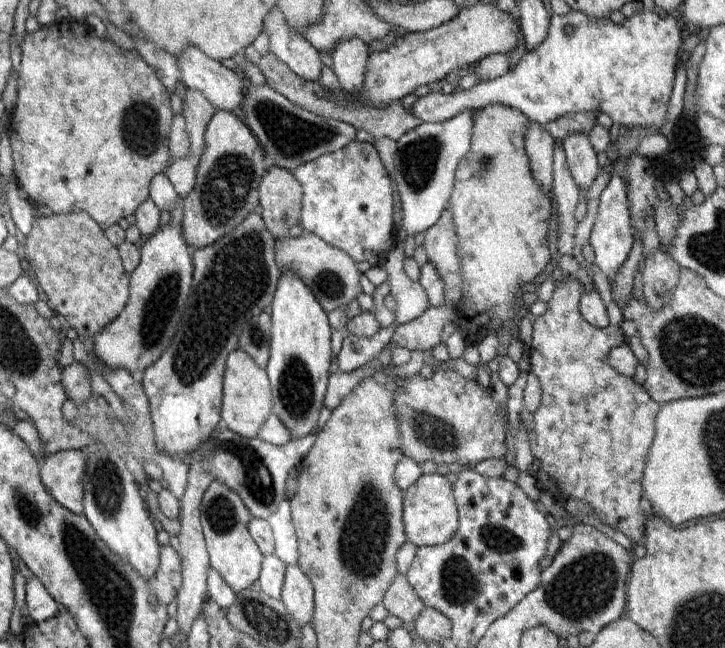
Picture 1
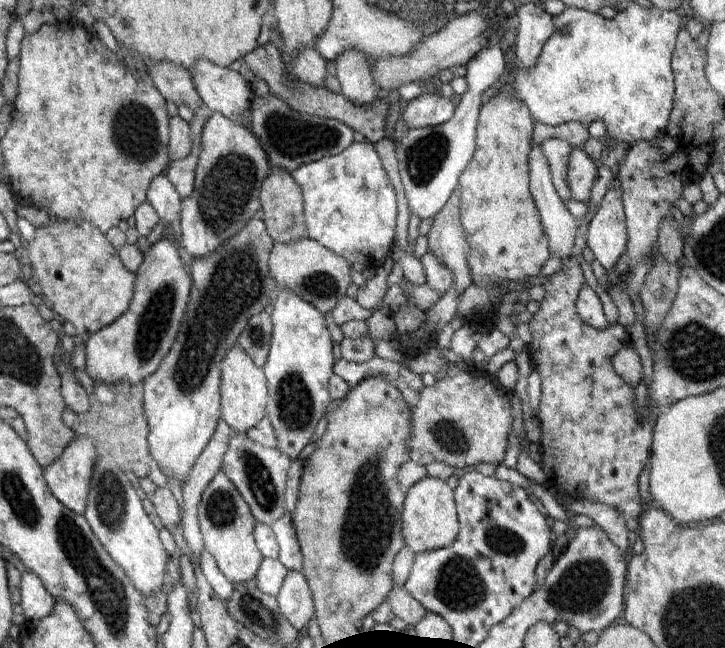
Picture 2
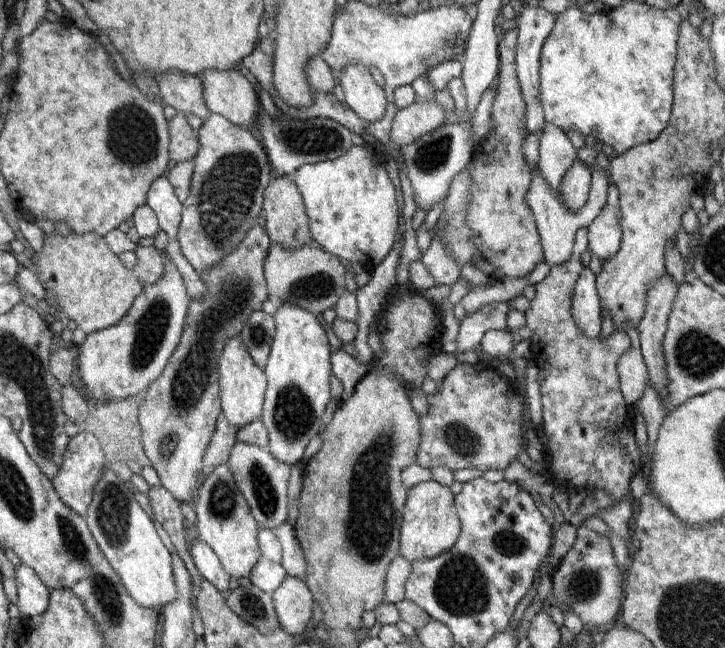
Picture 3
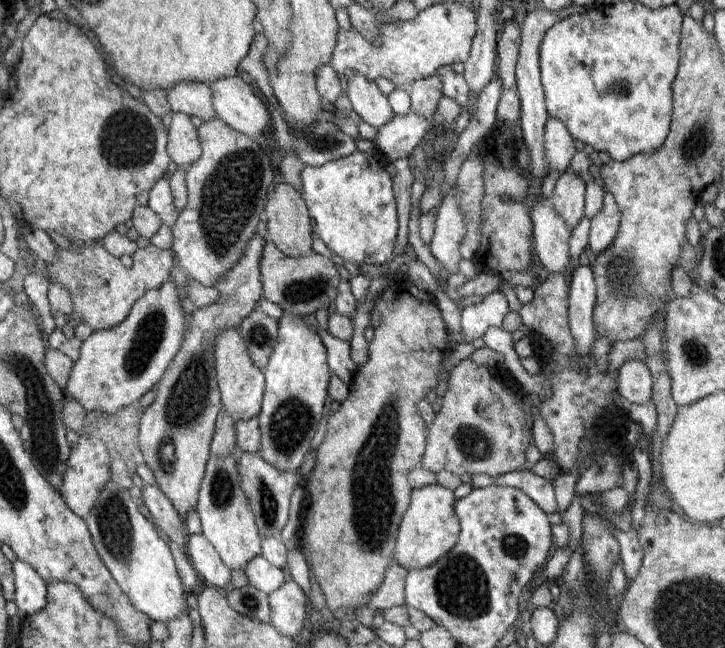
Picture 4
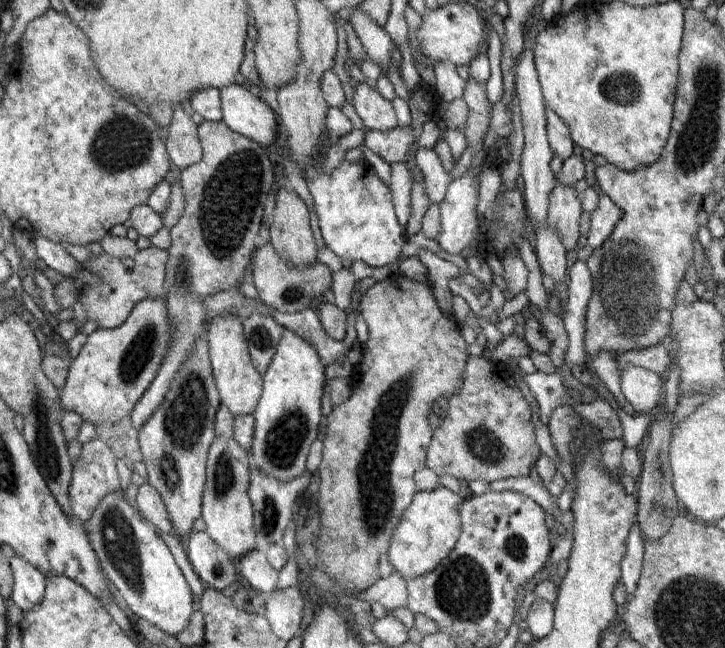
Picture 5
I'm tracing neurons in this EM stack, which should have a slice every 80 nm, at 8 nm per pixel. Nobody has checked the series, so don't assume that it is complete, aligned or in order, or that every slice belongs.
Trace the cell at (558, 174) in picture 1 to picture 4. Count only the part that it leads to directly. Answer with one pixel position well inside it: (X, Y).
(560, 149)

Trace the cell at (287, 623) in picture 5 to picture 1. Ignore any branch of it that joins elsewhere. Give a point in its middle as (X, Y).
(297, 595)

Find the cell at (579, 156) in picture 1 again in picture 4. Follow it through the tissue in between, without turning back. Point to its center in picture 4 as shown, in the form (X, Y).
(568, 197)

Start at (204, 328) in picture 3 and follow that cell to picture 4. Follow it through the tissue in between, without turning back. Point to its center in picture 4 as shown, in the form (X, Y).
(176, 434)

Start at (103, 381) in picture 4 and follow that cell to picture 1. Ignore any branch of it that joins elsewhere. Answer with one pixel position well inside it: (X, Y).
(158, 289)

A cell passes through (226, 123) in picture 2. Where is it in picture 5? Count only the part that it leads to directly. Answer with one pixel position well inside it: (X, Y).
(225, 194)

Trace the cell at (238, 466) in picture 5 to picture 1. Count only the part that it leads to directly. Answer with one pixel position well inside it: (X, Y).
(225, 518)

